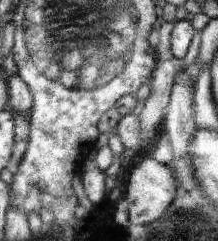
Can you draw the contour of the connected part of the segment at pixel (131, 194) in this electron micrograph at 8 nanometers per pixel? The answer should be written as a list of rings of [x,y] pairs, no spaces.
[[[140,157],[125,192],[130,223],[146,225],[160,220],[175,200],[174,195],[176,179],[172,171],[150,157]]]

